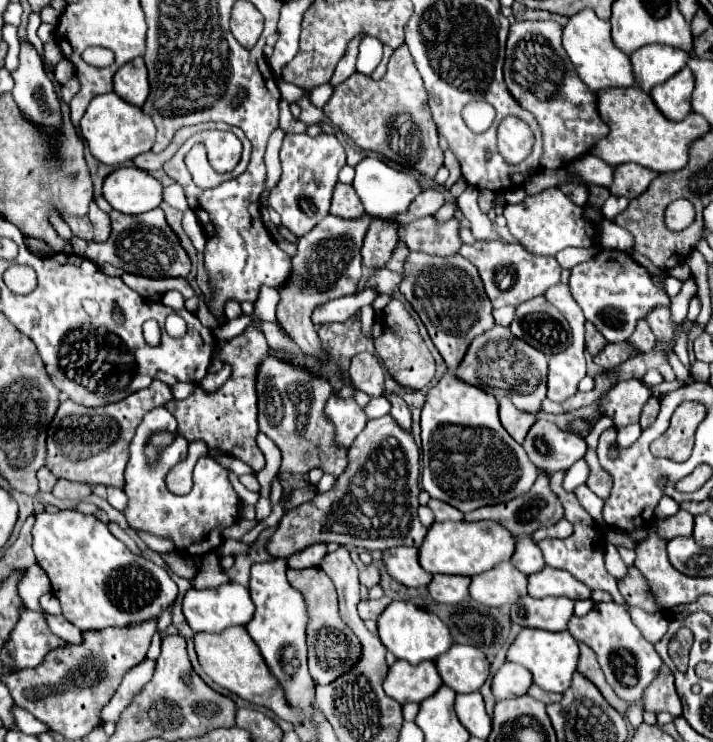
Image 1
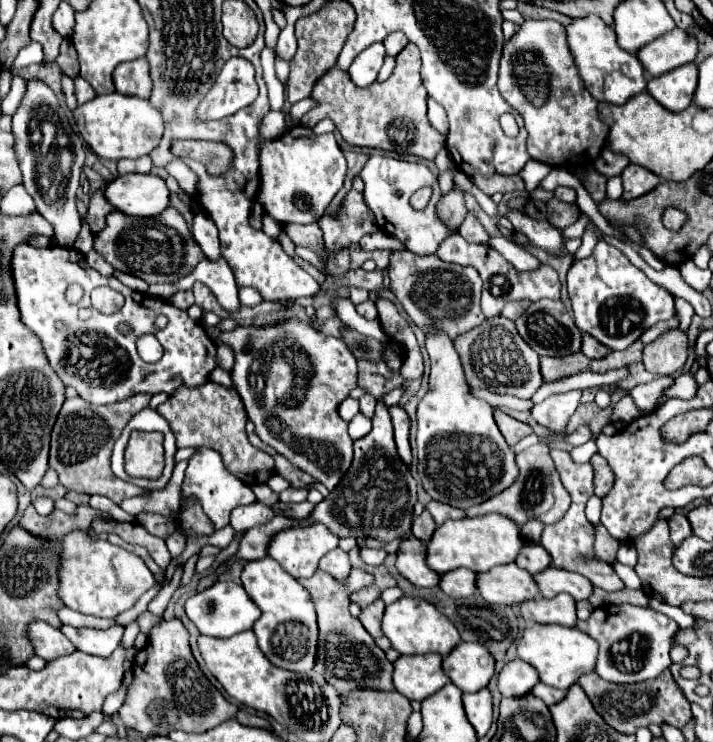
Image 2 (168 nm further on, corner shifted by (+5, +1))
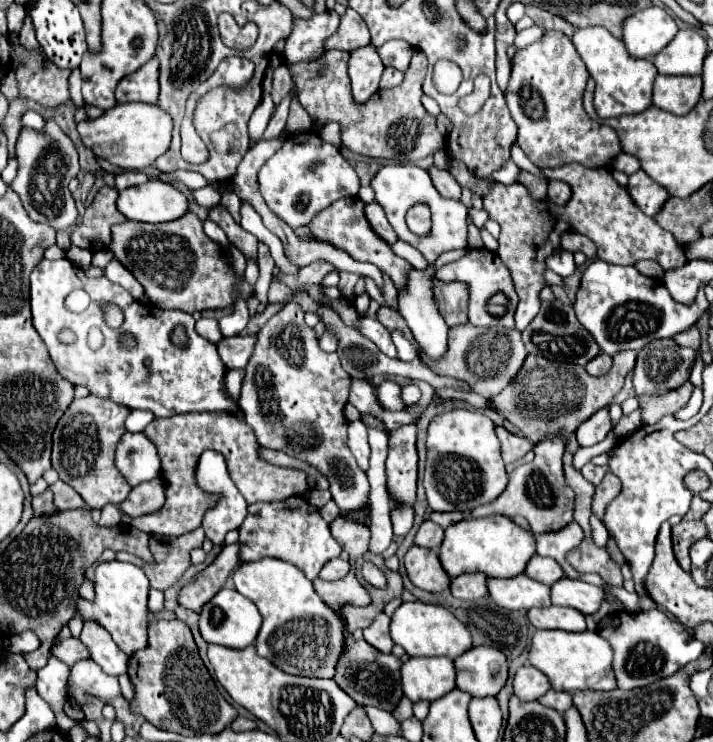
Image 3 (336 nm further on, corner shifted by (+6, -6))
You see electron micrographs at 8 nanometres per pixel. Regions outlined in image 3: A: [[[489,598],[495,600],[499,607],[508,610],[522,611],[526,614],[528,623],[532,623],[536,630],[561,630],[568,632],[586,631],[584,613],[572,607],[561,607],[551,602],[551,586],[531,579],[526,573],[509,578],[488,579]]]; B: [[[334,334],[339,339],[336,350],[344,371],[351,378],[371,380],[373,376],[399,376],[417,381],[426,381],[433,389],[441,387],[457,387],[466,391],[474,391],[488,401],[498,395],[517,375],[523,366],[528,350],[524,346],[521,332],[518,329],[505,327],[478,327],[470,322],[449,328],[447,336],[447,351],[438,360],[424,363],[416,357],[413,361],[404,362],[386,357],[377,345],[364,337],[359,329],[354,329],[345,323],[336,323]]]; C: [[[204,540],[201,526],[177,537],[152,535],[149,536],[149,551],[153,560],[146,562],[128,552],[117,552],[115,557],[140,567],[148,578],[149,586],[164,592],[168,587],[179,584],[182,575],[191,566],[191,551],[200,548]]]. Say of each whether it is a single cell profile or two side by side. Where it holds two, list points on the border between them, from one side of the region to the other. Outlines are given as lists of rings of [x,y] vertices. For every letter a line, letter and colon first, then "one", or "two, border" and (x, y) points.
A: two, border (552, 605), (533, 607), (525, 613)
B: two, border (429, 363), (428, 367), (435, 374), (456, 378), (463, 381), (470, 389)
C: one

